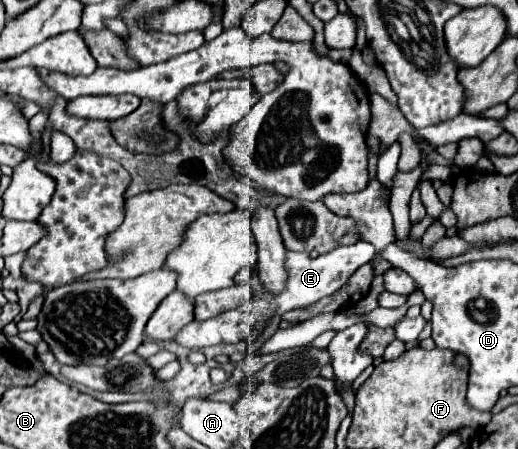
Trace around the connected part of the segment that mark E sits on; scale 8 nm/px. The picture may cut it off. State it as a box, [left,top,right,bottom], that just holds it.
[175,242,377,348]

